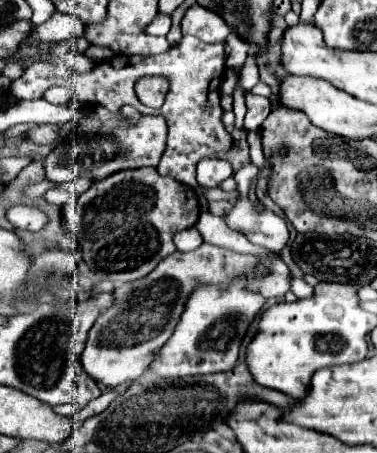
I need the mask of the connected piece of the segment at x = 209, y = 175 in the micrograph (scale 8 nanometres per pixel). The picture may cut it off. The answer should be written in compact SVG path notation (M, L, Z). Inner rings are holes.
M204 159L197 164L196 173L196 180L200 186L217 187L226 177L234 175L234 169L226 159Z

